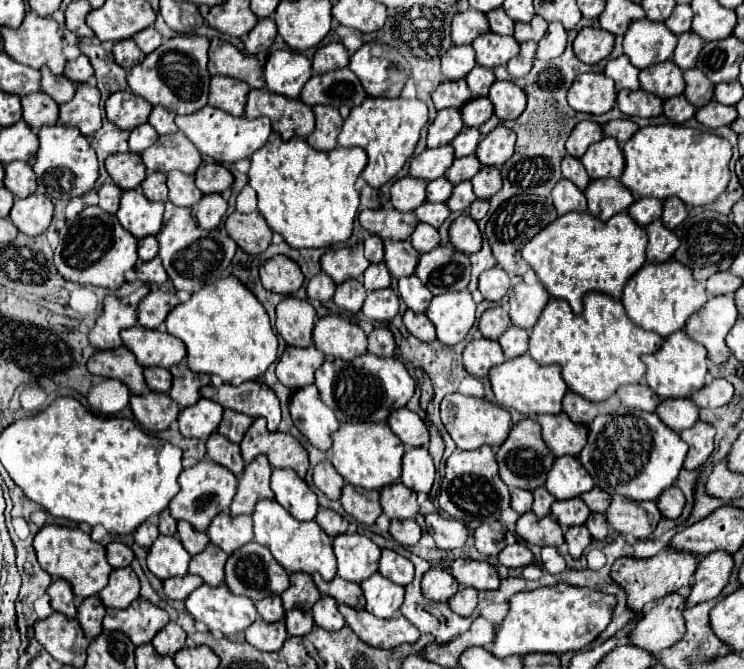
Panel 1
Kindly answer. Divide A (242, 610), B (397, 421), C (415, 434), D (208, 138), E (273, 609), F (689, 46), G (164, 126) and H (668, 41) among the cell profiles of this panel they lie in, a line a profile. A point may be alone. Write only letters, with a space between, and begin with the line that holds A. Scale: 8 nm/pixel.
A
B C
D
E
F
G
H

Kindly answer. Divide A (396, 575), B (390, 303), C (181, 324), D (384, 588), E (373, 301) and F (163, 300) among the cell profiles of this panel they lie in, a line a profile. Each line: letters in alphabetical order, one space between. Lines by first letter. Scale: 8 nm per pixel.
A
B E
C
D
F

